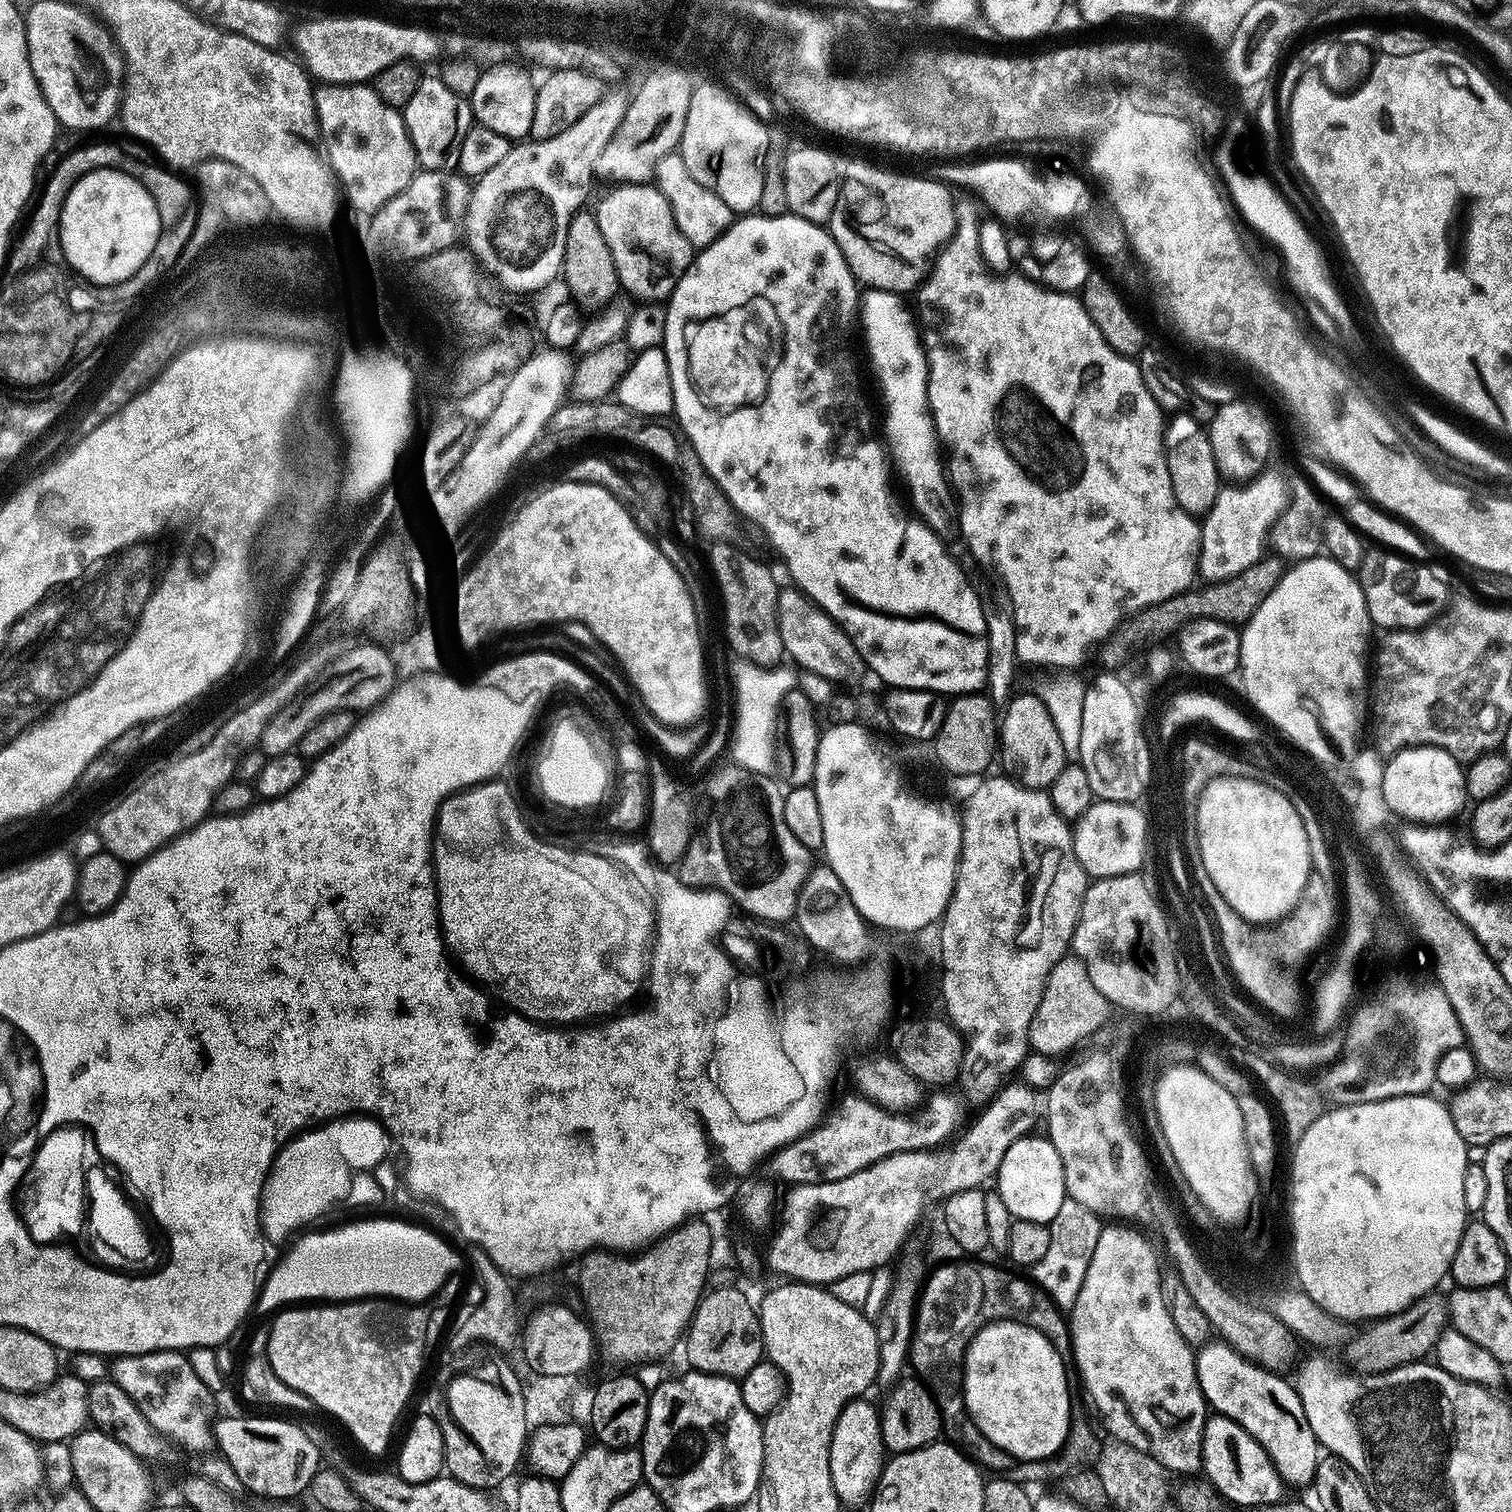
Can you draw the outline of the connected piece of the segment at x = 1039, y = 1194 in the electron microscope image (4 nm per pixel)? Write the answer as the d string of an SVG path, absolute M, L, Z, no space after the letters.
M1036 1135L1023 1136L1006 1150L994 1177L994 1188L1002 1202L1006 1202L1006 1210L1010 1210L1012 1217L1049 1225L1066 1199L1062 1159L1048 1138Z

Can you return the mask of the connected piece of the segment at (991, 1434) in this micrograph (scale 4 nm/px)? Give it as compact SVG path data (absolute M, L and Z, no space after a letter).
M997 1320L987 1323L967 1346L963 1359L964 1397L968 1412L974 1418L978 1430L1017 1461L1044 1460L1055 1456L1068 1437L1068 1425L1072 1422L1072 1397L1066 1370L1058 1350L1050 1346L1048 1339L1030 1325L1016 1320Z

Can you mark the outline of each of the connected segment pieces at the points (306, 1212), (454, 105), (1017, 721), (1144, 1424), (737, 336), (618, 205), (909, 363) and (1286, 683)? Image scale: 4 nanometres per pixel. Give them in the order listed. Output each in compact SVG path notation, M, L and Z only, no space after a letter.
M347 1117L325 1121L322 1125L297 1133L276 1153L259 1200L264 1228L274 1244L283 1245L294 1232L299 1233L302 1230L300 1228L316 1221L336 1204L341 1205L345 1201L354 1173L345 1161L346 1152L352 1152L352 1130L358 1130L358 1122L349 1122Z
M425 75L418 82L418 88L410 102L402 109L404 125L408 131L410 142L416 151L417 165L425 172L451 172L459 169L458 154L462 154L462 138L466 138L466 130L470 130L474 123L471 103L465 97L454 94L450 86L443 84L435 75Z
M1024 692L1021 696L1013 695L1002 709L998 720L998 760L1004 763L1003 771L1018 784L1025 788L1051 789L1054 778L1062 774L1066 766L1066 757L1062 750L1062 738L1058 738L1058 729L1054 727L1054 718L1050 718L1050 710L1040 701L1039 695Z
M1112 1222L1109 1226L1101 1227L1098 1234L1098 1246L1094 1246L1094 1254L1090 1258L1090 1266L1086 1270L1086 1278L1082 1282L1082 1290L1070 1309L1070 1327L1072 1329L1072 1345L1078 1362L1082 1388L1085 1393L1096 1403L1098 1411L1104 1415L1104 1424L1108 1427L1109 1437L1128 1443L1148 1455L1152 1455L1157 1462L1169 1473L1172 1472L1197 1472L1201 1471L1204 1459L1202 1458L1202 1438L1204 1437L1204 1422L1210 1415L1210 1409L1205 1401L1200 1383L1196 1377L1196 1357L1193 1345L1183 1340L1182 1335L1175 1329L1168 1313L1166 1302L1163 1301L1160 1289L1162 1266L1156 1261L1156 1252L1148 1245L1148 1240L1140 1232L1135 1232L1124 1222Z
M712 322L700 328L694 342L686 346L686 354L700 388L714 402L734 406L754 400L762 394L764 376L768 376L770 346L782 346L784 342L782 330L752 330L752 334L742 334L736 324Z
M624 182L619 185L621 188L616 188L613 192L608 192L600 200L600 205L594 208L596 214L596 221L598 226L602 230L602 238L606 238L606 246L610 246L610 254L614 258L614 266L616 267L616 273L620 279L620 287L627 293L633 294L637 292L638 295L644 296L645 301L648 302L664 302L668 297L672 295L672 292L676 289L676 284L682 278L684 271L692 265L694 259L694 249L691 242L686 238L686 234L682 234L682 230L678 230L678 222L674 222L674 214L670 210L670 202L666 202L666 198L660 193L659 188L653 186L651 183L645 182L643 184L634 184L631 182Z
M868 290L863 293L864 340L868 343L868 356L884 395L884 412L888 415L887 439L895 461L897 458L912 490L913 502L924 511L923 519L933 528L944 530L948 524L948 507L951 504L953 507L954 500L938 447L936 426L928 411L928 357L924 355L922 336L914 323L913 313L910 308L908 313L907 306L900 304L900 300L895 292Z
M1321 554L1313 556L1311 560L1302 560L1293 563L1284 573L1284 576L1272 590L1269 596L1261 601L1256 608L1256 612L1243 625L1240 632L1240 667L1239 675L1244 675L1244 692L1248 695L1248 700L1265 716L1267 723L1280 724L1284 732L1292 732L1296 740L1300 740L1303 748L1308 748L1309 754L1320 756L1320 760L1331 762L1331 764L1351 765L1358 753L1358 737L1360 734L1356 730L1356 702L1366 696L1364 690L1364 651L1368 648L1368 628L1370 621L1364 595L1360 589L1360 581L1353 573L1345 570L1336 560Z

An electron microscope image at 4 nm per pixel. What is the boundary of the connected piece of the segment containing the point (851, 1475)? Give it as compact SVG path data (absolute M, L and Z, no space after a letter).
M868 1398L850 1400L838 1414L838 1422L834 1426L832 1441L828 1447L830 1454L830 1478L834 1482L834 1490L838 1494L841 1505L854 1504L873 1491L876 1481L886 1463L884 1440L880 1437L880 1415L878 1408Z

